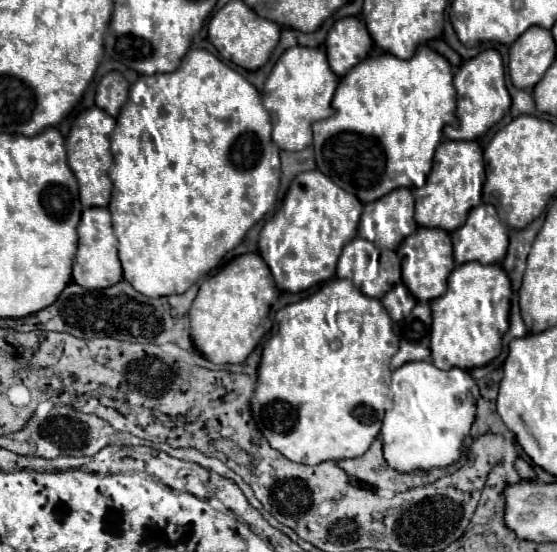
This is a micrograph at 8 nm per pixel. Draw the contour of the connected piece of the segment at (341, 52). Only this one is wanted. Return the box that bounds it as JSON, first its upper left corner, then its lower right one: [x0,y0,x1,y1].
[326,17,372,77]

